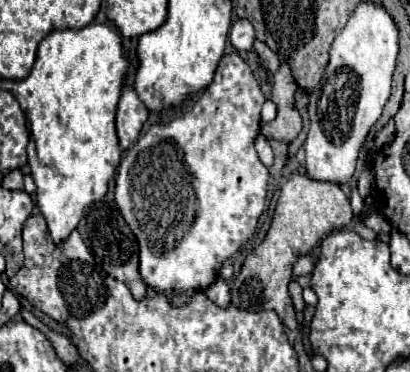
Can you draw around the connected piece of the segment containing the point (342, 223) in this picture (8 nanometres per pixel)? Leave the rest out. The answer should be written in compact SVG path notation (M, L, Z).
M298 171L282 185L280 197L274 209L274 217L264 241L246 257L240 275L232 283L232 305L244 311L272 309L278 313L288 329L298 326L292 299L288 293L288 283L292 279L292 267L298 257L310 253L328 233L344 229L352 223L350 199L334 183L314 181Z

